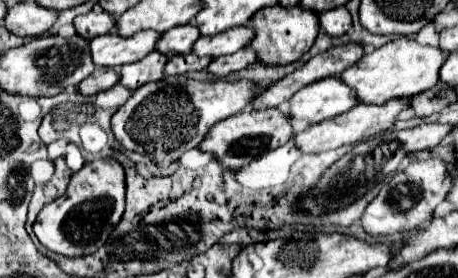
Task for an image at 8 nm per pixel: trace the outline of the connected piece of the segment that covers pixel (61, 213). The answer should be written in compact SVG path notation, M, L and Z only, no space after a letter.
M113 157L95 159L91 163L85 163L71 177L69 187L63 197L55 199L53 203L45 205L39 211L33 231L37 239L55 253L63 253L67 257L87 255L87 253L97 251L107 241L109 233L119 223L123 209L125 209L123 165Z

